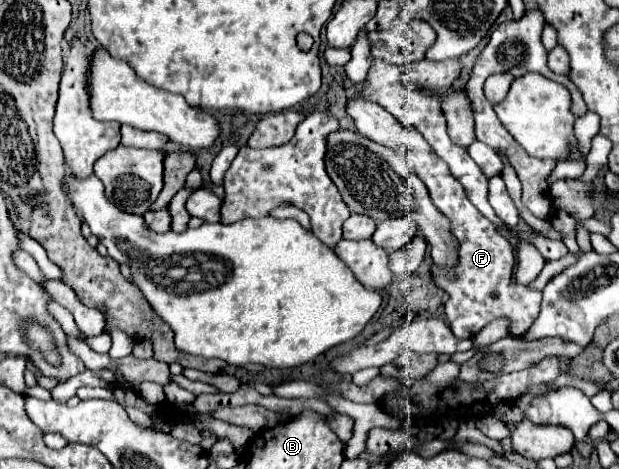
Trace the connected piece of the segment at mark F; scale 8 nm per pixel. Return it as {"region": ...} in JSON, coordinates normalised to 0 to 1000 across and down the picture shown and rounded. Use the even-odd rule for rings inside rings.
{"region":[[[564,207],[561,241],[570,249],[574,271],[583,288],[606,305],[632,313],[635,322],[661,339],[661,348],[674,360],[680,386],[690,394],[700,437],[729,471],[729,497],[742,510],[742,561],[729,578],[716,578],[703,565],[696,574],[703,603],[725,625],[719,672],[729,693],[729,706],[745,723],[764,723],[774,701],[780,701],[793,680],[822,676],[826,710],[848,710],[848,697],[861,693],[874,663],[874,620],[858,620],[855,612],[835,608],[829,599],[829,527],[813,501],[806,501],[806,493],[790,467],[780,467],[780,458],[767,450],[754,416],[748,416],[748,399],[742,399],[742,386],[729,377],[722,348],[716,348],[716,339],[709,339],[696,322],[690,301],[674,279],[651,271],[632,241],[619,237],[619,228],[612,228],[609,220],[593,220],[580,207]]]}

